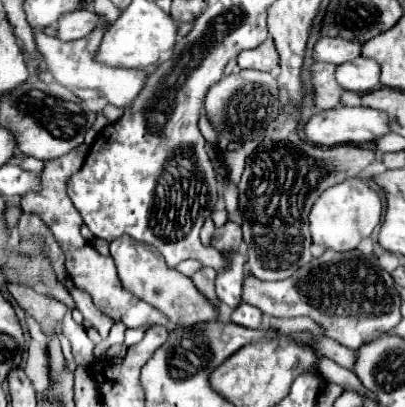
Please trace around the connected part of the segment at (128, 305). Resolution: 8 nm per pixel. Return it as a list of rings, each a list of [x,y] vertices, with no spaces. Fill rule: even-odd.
[[[67,153],[59,159],[51,159],[47,161],[45,165],[45,171],[41,173],[41,181],[43,181],[43,191],[41,193],[27,193],[21,197],[21,209],[27,211],[27,213],[37,213],[45,223],[47,227],[53,231],[55,239],[59,241],[63,253],[65,253],[65,267],[67,267],[67,273],[71,277],[71,281],[75,283],[75,287],[87,291],[91,297],[93,297],[93,303],[95,307],[109,315],[113,321],[121,321],[125,323],[127,327],[151,327],[151,325],[163,325],[167,327],[169,321],[163,313],[159,313],[159,309],[155,309],[153,305],[147,305],[143,299],[135,297],[133,293],[129,293],[127,289],[123,289],[119,277],[117,277],[117,271],[115,271],[115,263],[111,261],[111,257],[103,257],[99,255],[93,245],[89,241],[85,241],[79,233],[81,225],[83,225],[83,219],[79,215],[79,211],[73,207],[69,195],[67,195],[67,187],[65,187],[65,181],[77,173],[83,165],[83,159],[85,155],[81,153]]]

